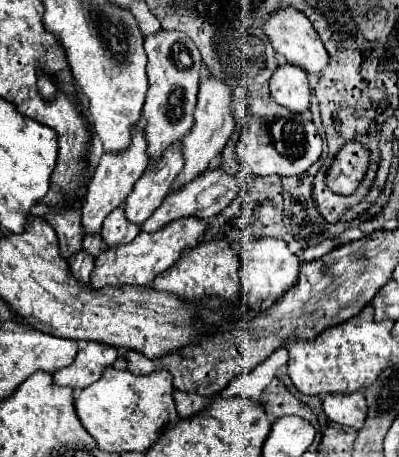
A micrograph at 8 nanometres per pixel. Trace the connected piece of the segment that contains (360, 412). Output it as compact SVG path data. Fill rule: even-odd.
M356 390L354 394L324 394L322 408L332 422L352 426L356 430L362 428L368 410L362 390Z

